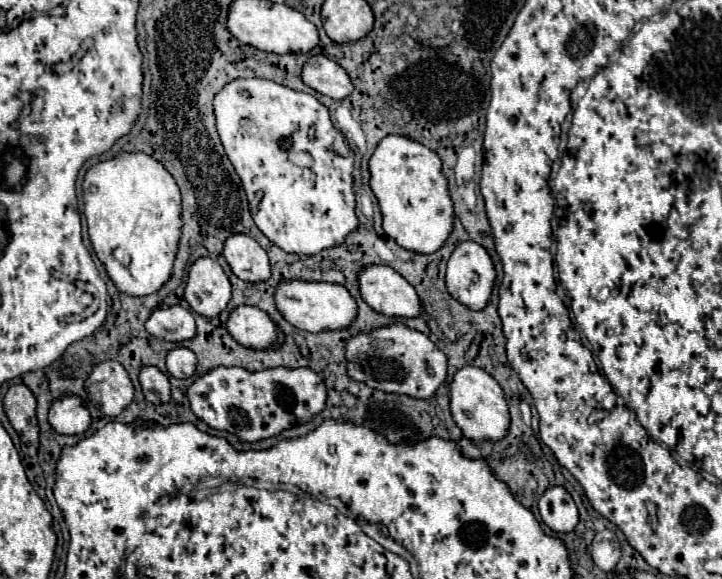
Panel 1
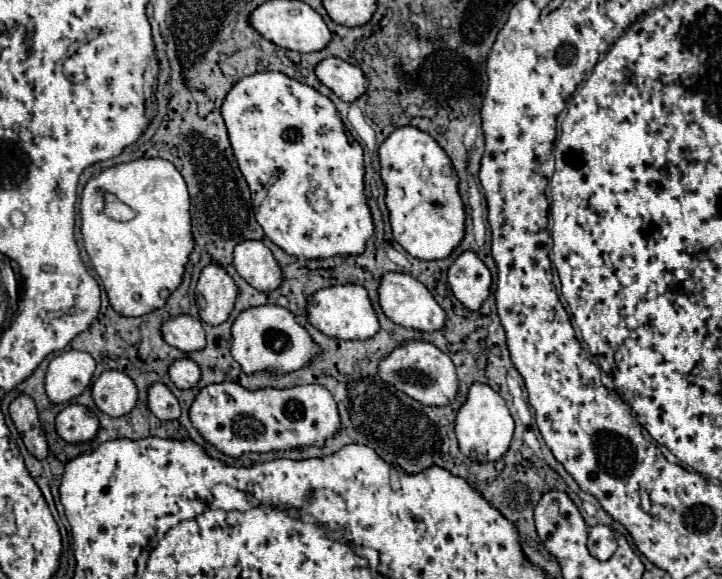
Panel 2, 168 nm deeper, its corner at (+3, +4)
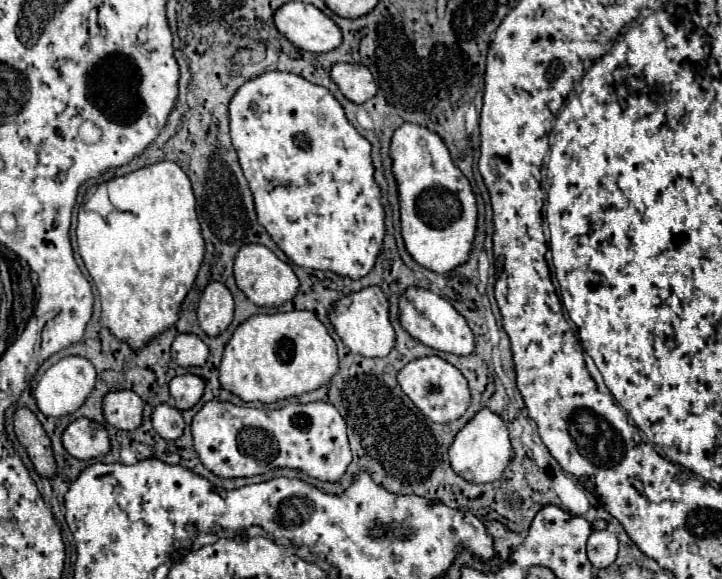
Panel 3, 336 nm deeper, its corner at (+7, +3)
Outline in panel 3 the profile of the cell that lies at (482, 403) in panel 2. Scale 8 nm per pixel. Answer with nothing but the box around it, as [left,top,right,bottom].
[448,407,512,485]

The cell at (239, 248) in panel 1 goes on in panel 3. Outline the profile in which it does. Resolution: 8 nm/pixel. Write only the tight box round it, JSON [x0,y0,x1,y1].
[234,243,300,307]

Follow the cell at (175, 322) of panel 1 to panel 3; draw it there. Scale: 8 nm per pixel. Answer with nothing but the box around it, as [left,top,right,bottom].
[172,333,208,367]

